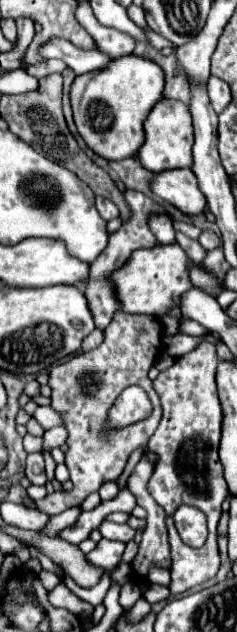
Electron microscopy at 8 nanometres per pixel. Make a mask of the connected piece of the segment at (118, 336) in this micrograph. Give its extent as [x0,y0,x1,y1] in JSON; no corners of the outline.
[35,312,163,516]

